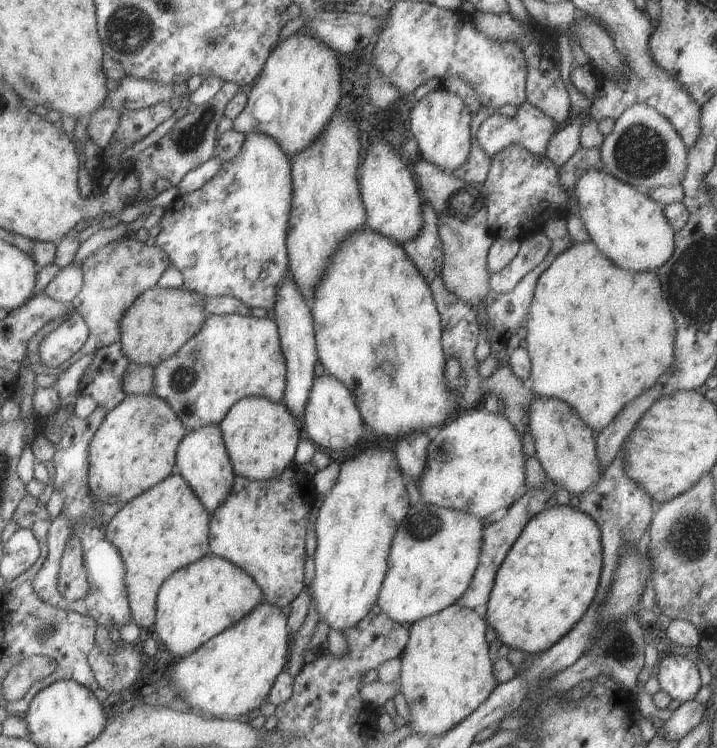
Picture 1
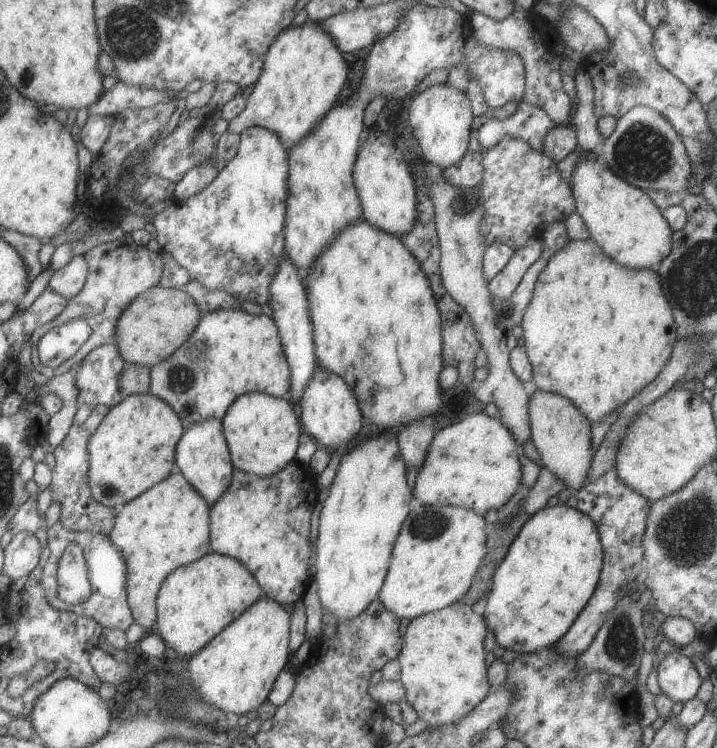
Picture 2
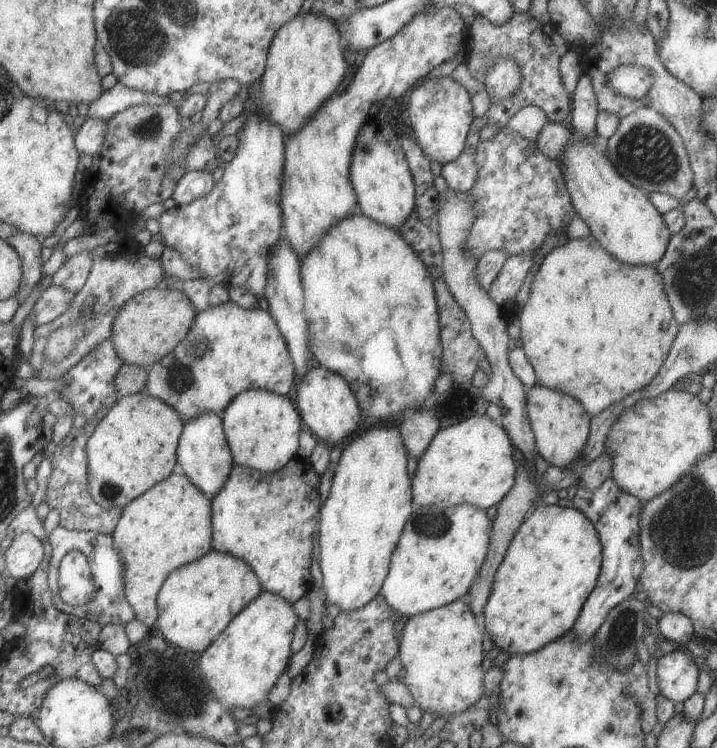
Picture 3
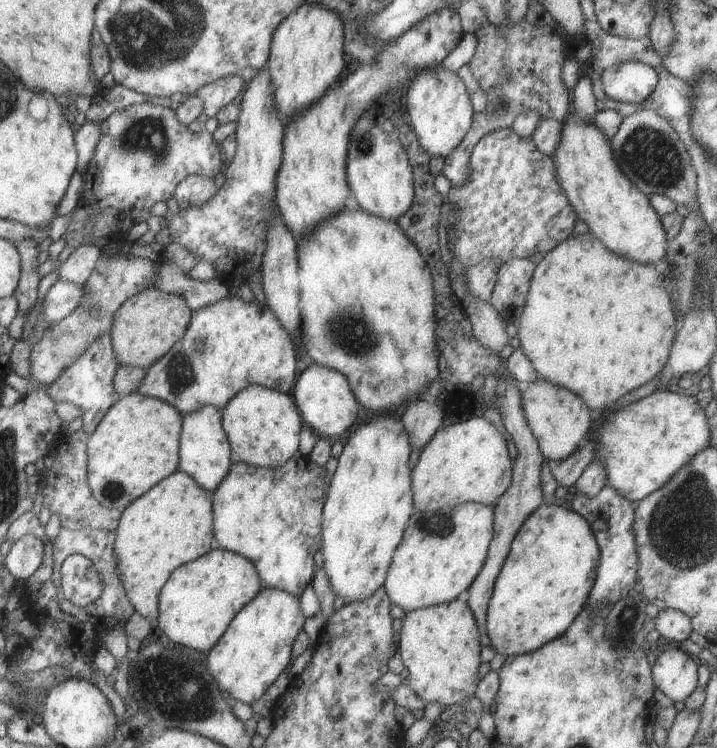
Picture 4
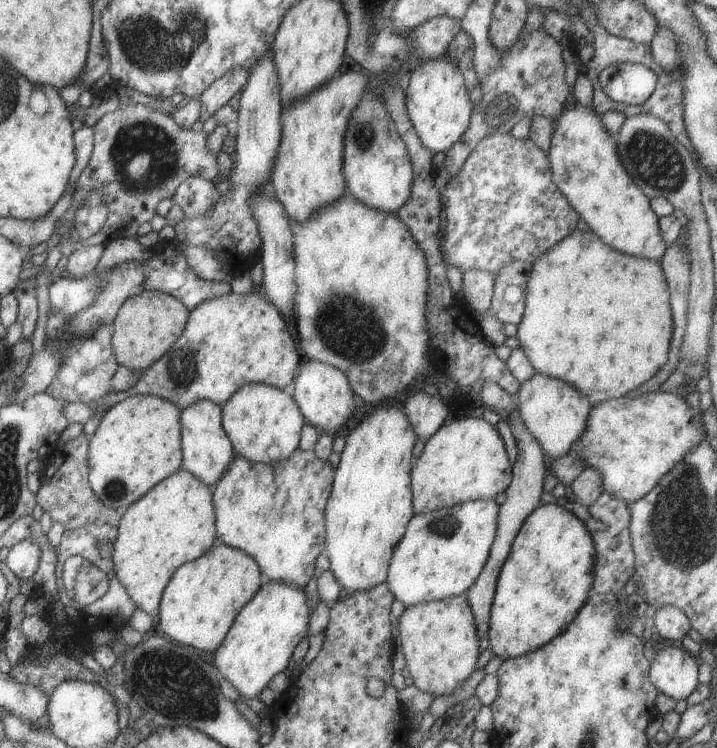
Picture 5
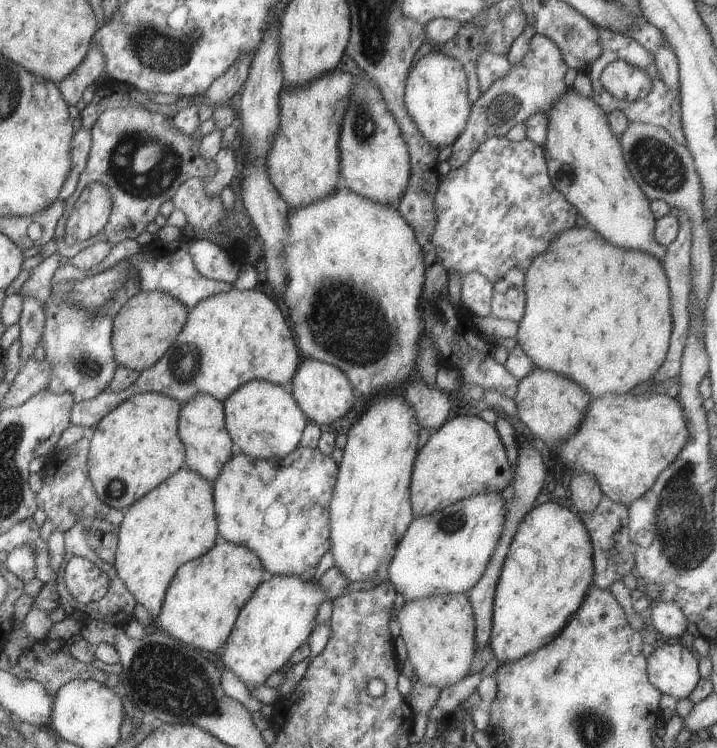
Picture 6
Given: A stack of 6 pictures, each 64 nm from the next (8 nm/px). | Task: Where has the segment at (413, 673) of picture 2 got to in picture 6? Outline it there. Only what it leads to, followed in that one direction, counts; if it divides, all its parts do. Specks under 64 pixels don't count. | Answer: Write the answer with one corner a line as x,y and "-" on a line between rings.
466,593
424,596
405,601
397,611
400,635
406,646
407,660
410,662
417,680
440,688
461,680
469,672
471,660
478,656
474,641
474,614

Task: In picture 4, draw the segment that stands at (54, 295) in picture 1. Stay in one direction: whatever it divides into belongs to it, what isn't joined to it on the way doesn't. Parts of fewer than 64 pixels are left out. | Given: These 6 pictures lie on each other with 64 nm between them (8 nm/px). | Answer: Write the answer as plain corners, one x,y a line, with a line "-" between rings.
93,243
79,245
60,264
57,279
83,286
93,267
97,264
100,254
101,248
93,245

